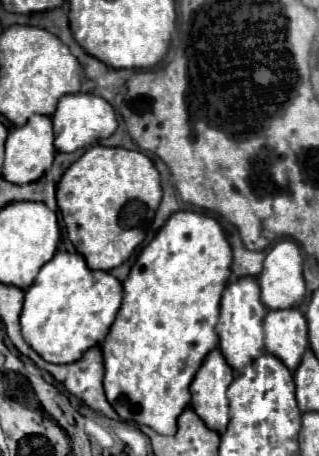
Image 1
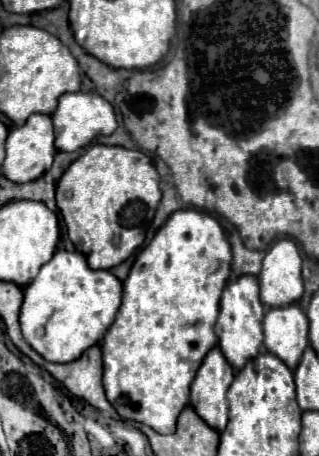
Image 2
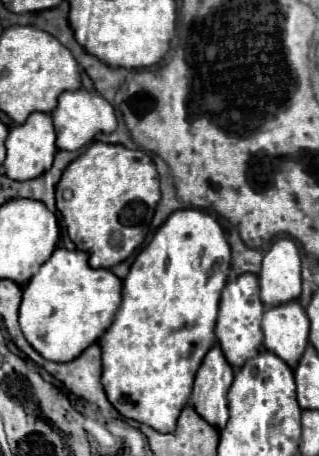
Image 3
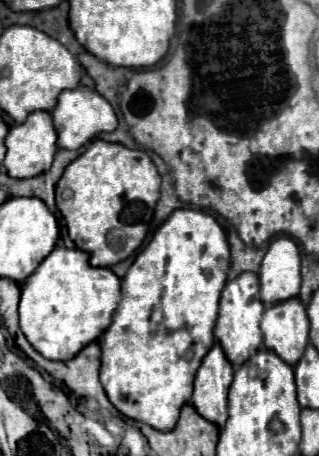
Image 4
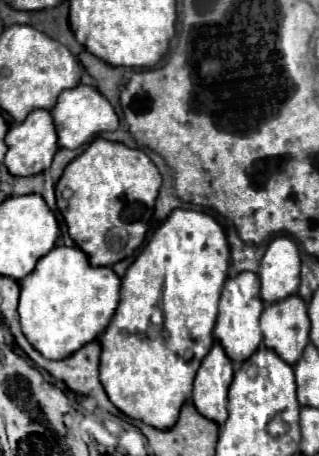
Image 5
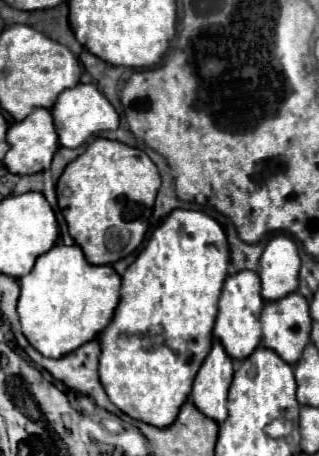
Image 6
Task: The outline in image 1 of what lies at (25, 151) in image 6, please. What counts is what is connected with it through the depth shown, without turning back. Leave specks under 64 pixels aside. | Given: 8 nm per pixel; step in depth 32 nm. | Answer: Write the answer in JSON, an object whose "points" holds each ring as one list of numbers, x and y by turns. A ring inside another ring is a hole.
{"points":[[34,114,28,118,28,122,20,128,14,128,8,134,6,140,6,160,4,160,4,170,2,176,12,182,12,184,28,184,38,180,46,170,50,170,56,156,54,147,54,133,50,116,40,116]]}

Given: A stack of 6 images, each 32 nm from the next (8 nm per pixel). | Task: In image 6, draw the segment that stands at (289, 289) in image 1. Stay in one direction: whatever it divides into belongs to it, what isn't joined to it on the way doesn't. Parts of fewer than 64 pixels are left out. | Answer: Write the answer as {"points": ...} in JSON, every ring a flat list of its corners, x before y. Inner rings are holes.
{"points":[[284,234,270,238,262,252,258,272,262,280,262,298,280,300,280,296,298,290,298,270,300,256,296,242]]}

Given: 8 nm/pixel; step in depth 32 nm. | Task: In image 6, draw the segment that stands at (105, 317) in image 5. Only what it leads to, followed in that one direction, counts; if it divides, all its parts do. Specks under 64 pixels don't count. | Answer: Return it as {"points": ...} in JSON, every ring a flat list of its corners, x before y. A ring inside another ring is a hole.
{"points":[[56,244,42,254,34,268,20,280,18,314,22,334,28,342,48,358,60,358,74,352,84,342,94,340,112,320,114,308,120,298,120,276,104,264,88,264,78,244]]}

